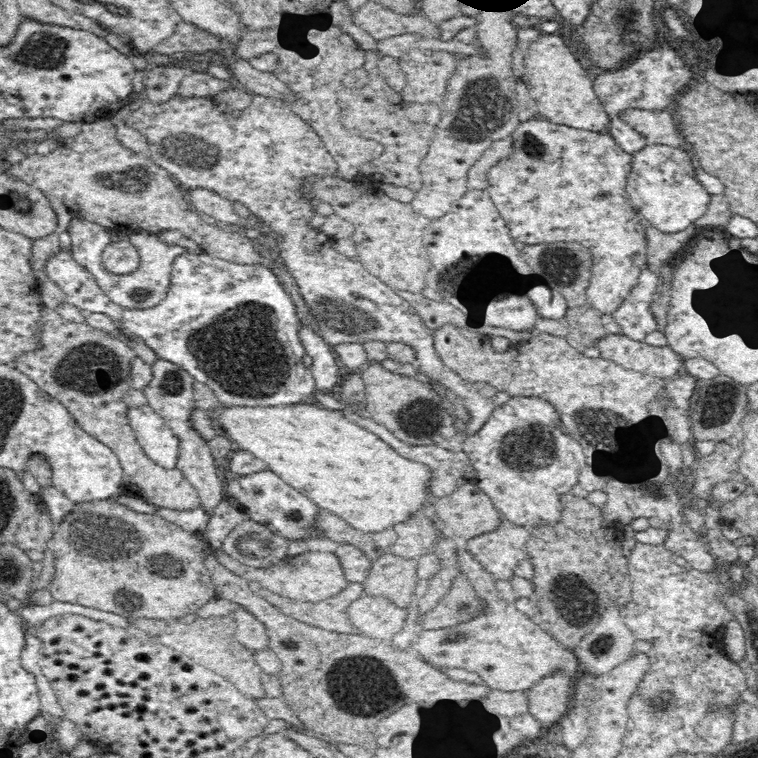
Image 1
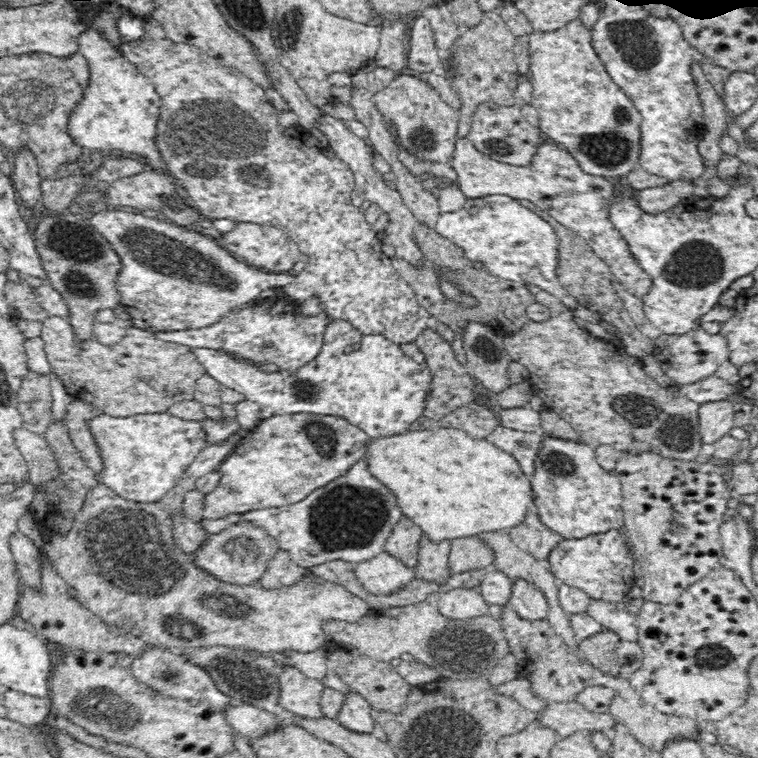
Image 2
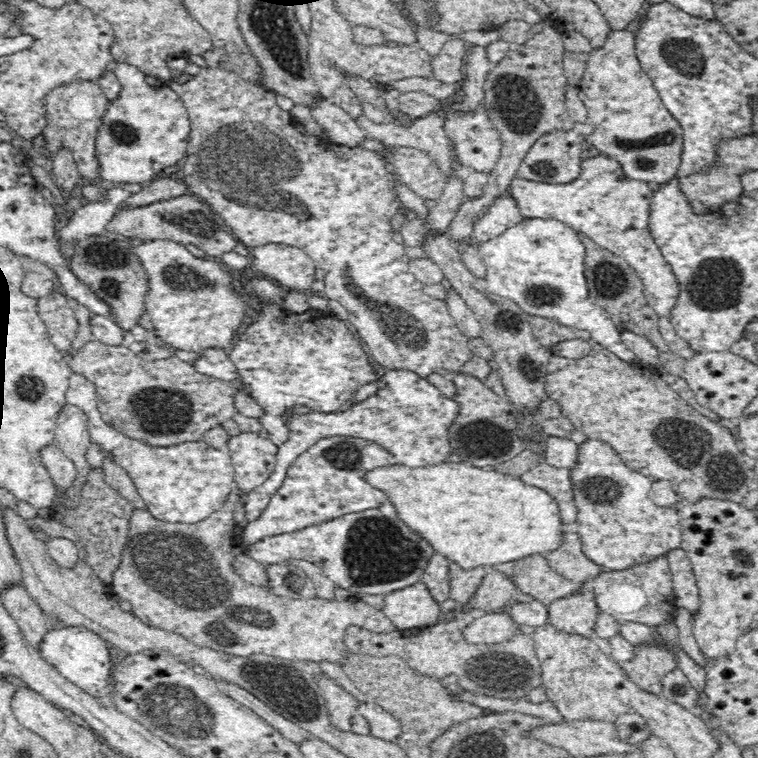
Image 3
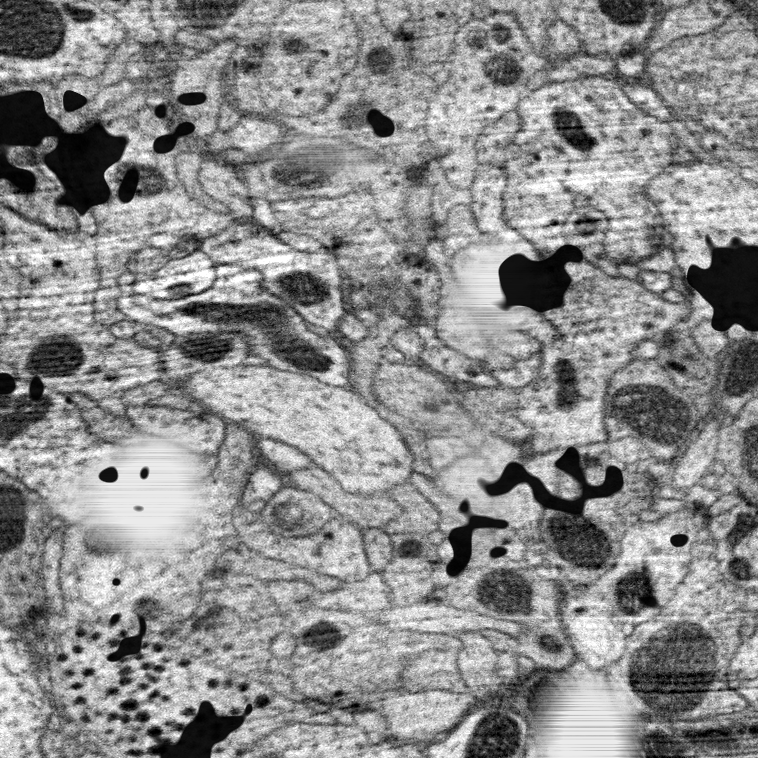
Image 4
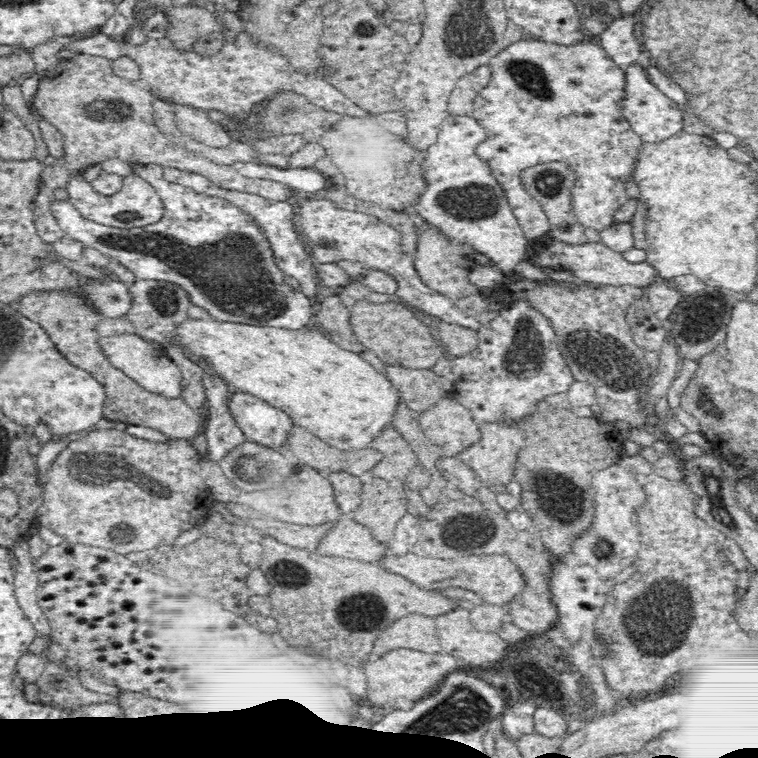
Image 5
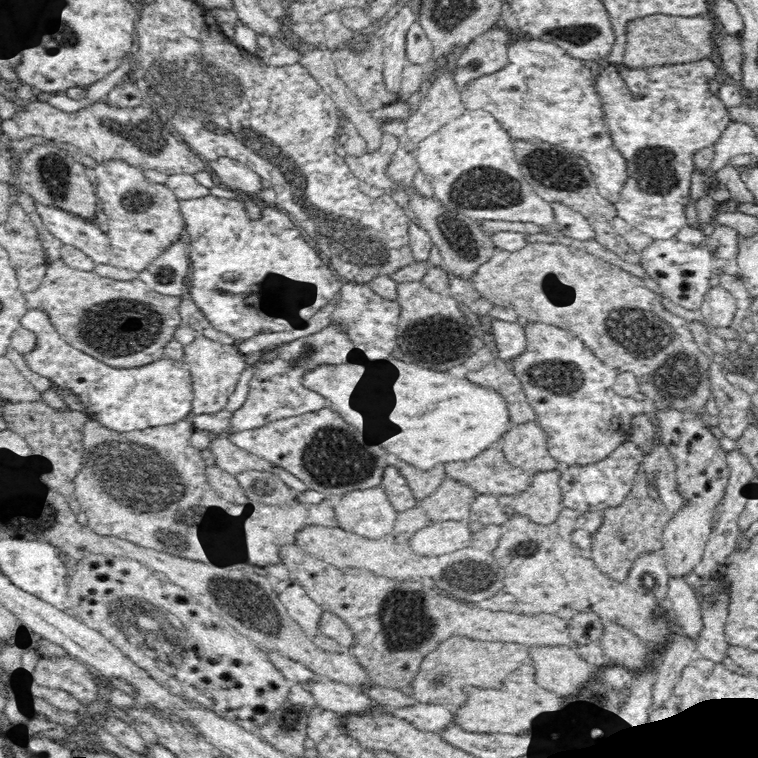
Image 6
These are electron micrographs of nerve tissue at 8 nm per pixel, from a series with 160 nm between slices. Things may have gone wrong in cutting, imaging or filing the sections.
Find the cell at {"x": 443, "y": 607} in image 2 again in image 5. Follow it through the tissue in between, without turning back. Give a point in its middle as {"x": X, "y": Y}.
{"x": 349, "y": 540}

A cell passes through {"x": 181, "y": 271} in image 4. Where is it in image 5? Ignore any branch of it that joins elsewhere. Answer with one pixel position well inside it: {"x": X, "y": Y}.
{"x": 137, "y": 205}

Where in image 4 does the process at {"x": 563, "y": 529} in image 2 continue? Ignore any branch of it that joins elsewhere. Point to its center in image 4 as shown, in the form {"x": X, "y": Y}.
{"x": 603, "y": 318}

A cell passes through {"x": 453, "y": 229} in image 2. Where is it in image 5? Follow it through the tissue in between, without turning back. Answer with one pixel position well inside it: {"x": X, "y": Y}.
{"x": 462, "y": 200}

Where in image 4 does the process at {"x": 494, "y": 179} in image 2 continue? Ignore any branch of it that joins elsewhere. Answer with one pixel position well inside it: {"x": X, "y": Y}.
{"x": 590, "y": 143}

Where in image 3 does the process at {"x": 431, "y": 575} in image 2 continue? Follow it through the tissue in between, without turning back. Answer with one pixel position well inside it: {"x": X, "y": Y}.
{"x": 463, "y": 583}

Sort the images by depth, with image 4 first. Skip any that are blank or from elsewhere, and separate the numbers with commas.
4, 5, 1, 6, 3, 2

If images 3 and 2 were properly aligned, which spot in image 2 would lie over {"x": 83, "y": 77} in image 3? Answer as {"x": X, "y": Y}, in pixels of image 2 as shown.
{"x": 43, "y": 44}

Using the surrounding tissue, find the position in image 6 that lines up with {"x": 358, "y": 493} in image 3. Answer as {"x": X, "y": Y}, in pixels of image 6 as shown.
{"x": 318, "y": 396}

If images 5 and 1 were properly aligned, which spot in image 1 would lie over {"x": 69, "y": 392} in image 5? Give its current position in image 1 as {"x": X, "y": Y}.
{"x": 75, "y": 462}

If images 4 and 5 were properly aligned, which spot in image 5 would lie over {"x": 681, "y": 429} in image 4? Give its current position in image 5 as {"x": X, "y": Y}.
{"x": 628, "y": 376}

